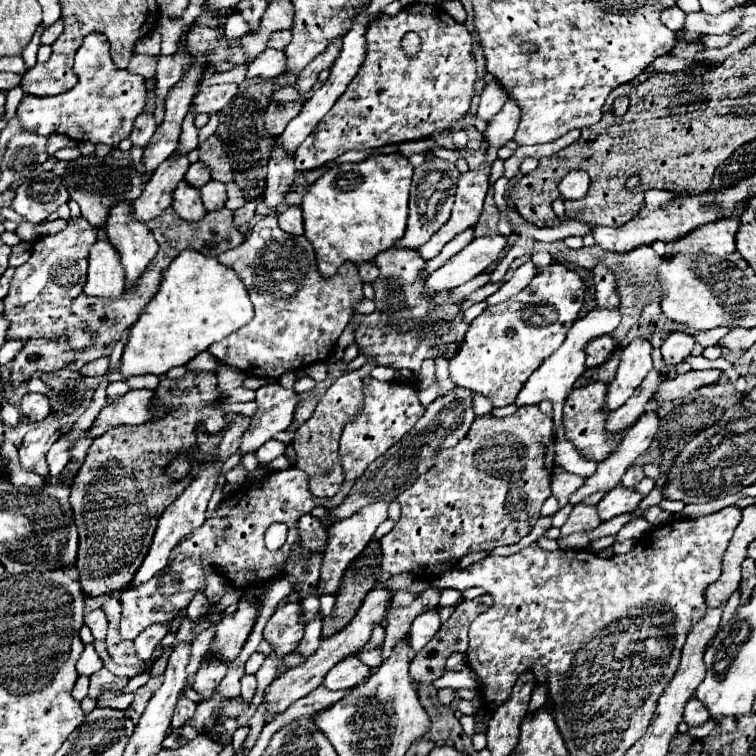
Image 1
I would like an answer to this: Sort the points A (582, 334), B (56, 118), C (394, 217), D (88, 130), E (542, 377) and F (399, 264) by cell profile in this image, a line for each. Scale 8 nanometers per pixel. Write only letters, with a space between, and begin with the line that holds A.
A E
B D
C
F

